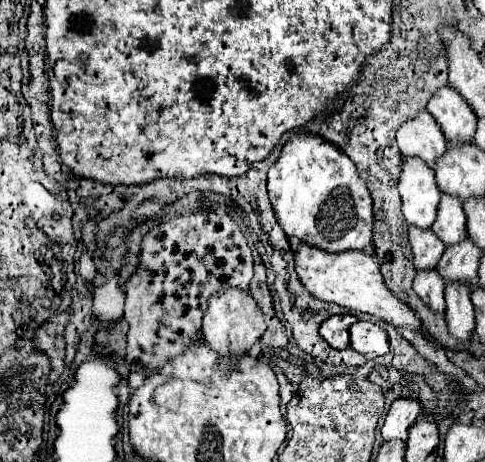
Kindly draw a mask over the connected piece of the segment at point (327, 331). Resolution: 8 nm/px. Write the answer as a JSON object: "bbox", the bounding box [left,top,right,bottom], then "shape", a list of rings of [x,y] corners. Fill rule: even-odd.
{"bbox":[320,316,358,350],"shape":[[[330,316],[322,322],[320,326],[320,334],[324,336],[324,340],[336,348],[336,350],[344,350],[348,346],[348,328],[358,320],[358,316]]]}

